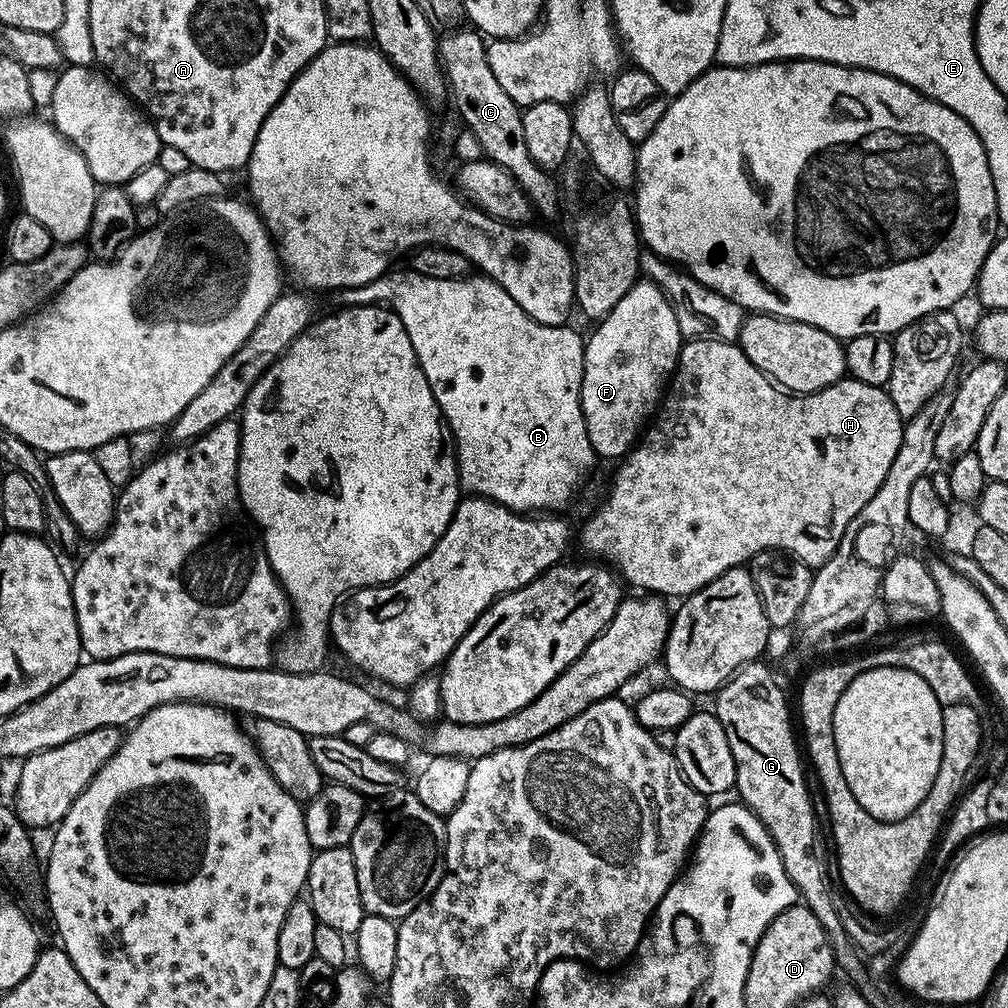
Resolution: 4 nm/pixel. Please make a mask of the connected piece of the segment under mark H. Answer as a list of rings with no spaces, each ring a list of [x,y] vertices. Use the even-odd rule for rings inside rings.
[[[688,340],[681,347],[680,361],[676,363],[676,371],[672,374],[663,412],[664,416],[657,415],[639,443],[619,461],[620,469],[612,480],[612,489],[609,490],[604,505],[585,522],[584,529],[580,532],[580,548],[589,552],[592,555],[589,557],[597,561],[607,561],[634,587],[645,588],[645,593],[659,594],[664,598],[668,598],[668,595],[687,598],[726,570],[747,565],[752,557],[769,550],[783,550],[809,566],[825,564],[840,547],[846,526],[850,526],[858,510],[862,510],[862,506],[866,506],[866,502],[874,498],[882,482],[886,482],[886,474],[890,474],[894,454],[898,454],[898,446],[902,446],[905,426],[894,402],[881,385],[845,378],[829,388],[823,388],[821,392],[789,394],[760,372],[758,366],[750,362],[750,358],[746,358],[739,343],[727,340]]]

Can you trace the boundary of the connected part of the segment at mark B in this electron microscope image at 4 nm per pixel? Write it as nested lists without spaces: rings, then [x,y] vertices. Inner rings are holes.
[[[411,270],[396,271],[389,271],[374,282],[364,284],[361,288],[339,289],[338,296],[341,300],[339,303],[344,306],[357,304],[387,306],[402,318],[402,326],[406,326],[406,334],[410,334],[414,354],[430,382],[430,390],[438,402],[440,411],[444,413],[444,423],[452,433],[456,446],[456,468],[460,472],[461,489],[473,497],[492,500],[495,504],[502,505],[503,508],[510,508],[521,514],[540,514],[545,510],[560,510],[556,508],[566,507],[575,498],[580,483],[588,476],[588,471],[598,463],[596,451],[590,446],[590,438],[586,434],[586,422],[580,401],[582,378],[584,377],[585,346],[582,336],[580,340],[579,334],[572,329],[572,326],[562,324],[546,326],[542,322],[530,318],[530,314],[526,314],[526,310],[522,310],[522,306],[518,306],[518,302],[514,302],[514,298],[510,298],[510,294],[506,294],[502,285],[486,275],[473,274],[465,276],[464,279],[447,280],[446,278],[424,277]]]

